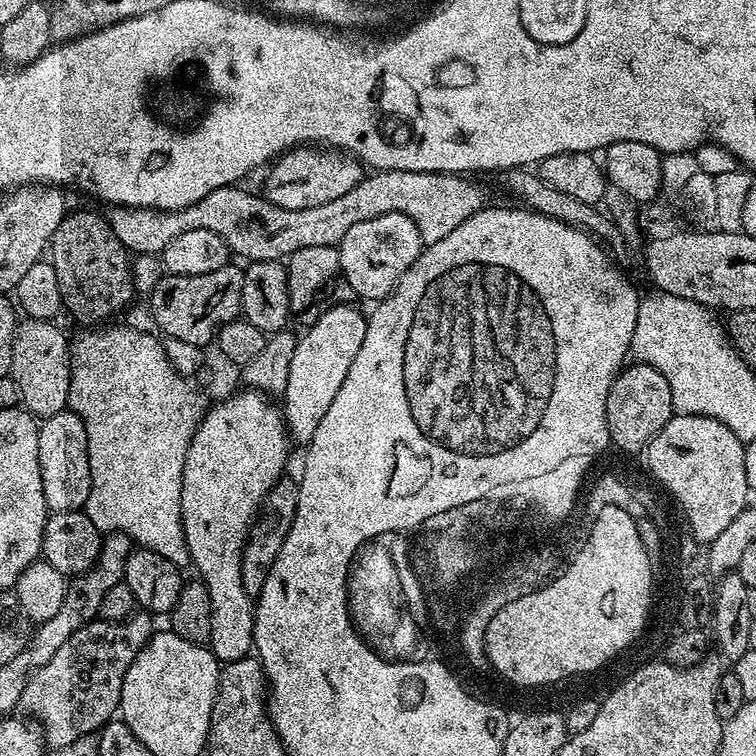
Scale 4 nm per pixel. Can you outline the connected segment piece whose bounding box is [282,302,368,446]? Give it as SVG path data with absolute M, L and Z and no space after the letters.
M341 302L325 307L316 320L307 325L305 332L308 333L297 339L294 358L290 358L290 378L286 378L282 411L289 437L295 443L297 440L300 446L307 446L314 438L314 430L318 430L322 414L330 410L330 402L334 402L334 397L338 395L342 381L362 347L362 338L366 338L368 316L352 306L351 303Z

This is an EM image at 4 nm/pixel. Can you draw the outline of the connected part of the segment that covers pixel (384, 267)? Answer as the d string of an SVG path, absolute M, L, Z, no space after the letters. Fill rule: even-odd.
M382 214L382 218L369 218L366 222L358 222L350 226L346 238L342 238L338 245L340 250L340 276L351 287L357 297L364 300L379 302L386 296L391 296L396 283L410 270L410 266L419 258L422 251L422 241L418 226L406 218L406 214Z

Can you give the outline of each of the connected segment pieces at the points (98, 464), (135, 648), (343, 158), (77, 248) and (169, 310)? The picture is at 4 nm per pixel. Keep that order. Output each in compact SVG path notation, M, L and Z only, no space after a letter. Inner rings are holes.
M124 322L103 326L88 326L70 344L72 373L68 408L82 418L90 454L90 498L86 498L84 513L101 533L125 532L139 547L149 548L162 558L184 566L189 563L184 527L180 521L182 474L186 454L206 403L191 388L165 352L165 345L155 340L152 332L139 332Z
M137 610L119 622L99 618L92 620L73 634L48 662L40 665L28 677L24 693L20 695L20 704L26 711L33 712L28 714L38 721L44 733L44 743L49 749L69 747L79 736L99 733L117 715L126 670L144 647L144 643L154 635L152 620L153 617L143 610Z
M297 146L283 153L267 172L262 189L264 199L286 210L306 210L310 206L322 206L322 202L334 202L334 198L342 198L346 190L354 190L366 174L366 168L355 155L347 152L325 150L320 146Z
M69 211L52 234L50 263L56 272L56 281L60 287L63 303L76 316L88 320L84 322L100 322L116 308L116 303L124 304L134 296L133 281L130 279L130 256L120 245L114 230L103 215L96 212Z
M232 262L222 266L222 270L210 270L210 274L164 274L150 293L152 323L165 332L167 339L182 339L183 342L199 346L211 345L223 324L228 324L241 315L243 281L244 268L235 268L235 263Z

